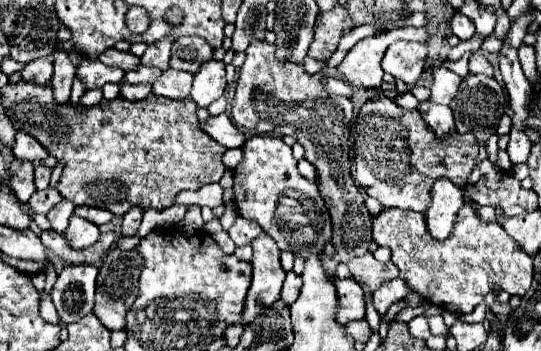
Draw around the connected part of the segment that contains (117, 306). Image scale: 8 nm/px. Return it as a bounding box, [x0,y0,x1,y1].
[94,248,144,330]

